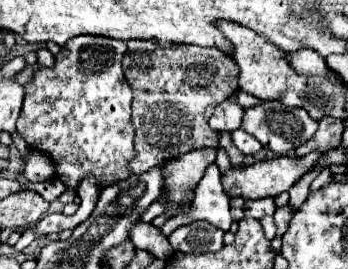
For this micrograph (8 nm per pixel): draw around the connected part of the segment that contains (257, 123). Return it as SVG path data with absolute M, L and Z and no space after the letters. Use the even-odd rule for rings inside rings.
M261 101L259 105L245 109L241 129L257 137L261 145L265 149L271 149L275 155L285 155L287 151L309 141L317 131L317 125L319 123L305 109L287 109L281 101Z

